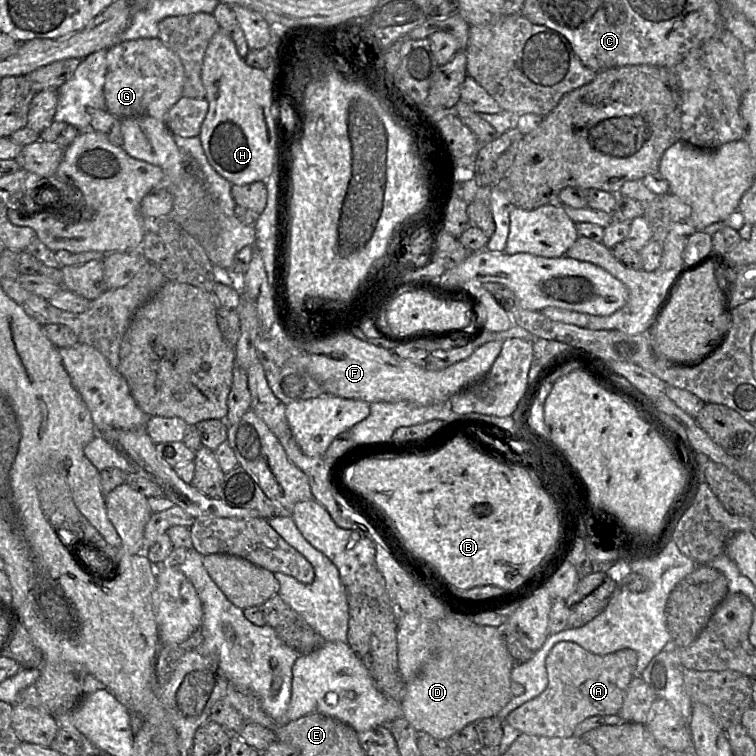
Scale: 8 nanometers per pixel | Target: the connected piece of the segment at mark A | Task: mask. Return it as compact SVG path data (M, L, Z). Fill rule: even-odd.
M558 642L545 660L548 677L545 690L512 710L505 721L520 733L545 737L573 736L576 726L586 718L619 713L637 660L632 649L597 655L574 642Z

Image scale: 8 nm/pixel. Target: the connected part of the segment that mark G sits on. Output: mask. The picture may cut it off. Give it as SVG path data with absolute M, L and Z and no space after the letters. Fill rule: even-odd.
M159 37L118 42L107 49L106 59L106 110L120 119L150 116L164 121L168 111L183 96L182 62Z

